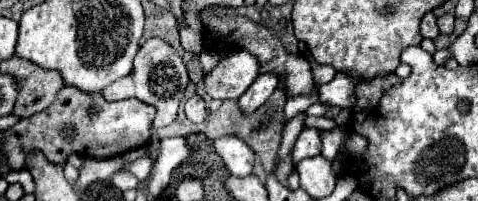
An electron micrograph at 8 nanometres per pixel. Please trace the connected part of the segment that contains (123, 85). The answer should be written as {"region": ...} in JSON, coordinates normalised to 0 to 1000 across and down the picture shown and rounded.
{"region":[[[314,189],[285,269],[280,289],[280,338],[264,388],[251,388],[247,408],[230,418],[226,438],[213,448],[213,478],[222,498],[259,498],[259,488],[289,488],[305,517],[326,527],[326,587],[320,597],[318,677],[310,711],[310,736],[318,756],[318,786],[331,756],[331,716],[337,687],[331,677],[328,642],[339,627],[356,627],[368,597],[368,557],[377,527],[377,498],[385,478],[385,448],[393,428],[397,388],[393,388],[393,348],[381,308],[381,289],[364,259],[364,239],[356,219],[347,219],[335,189]]]}

